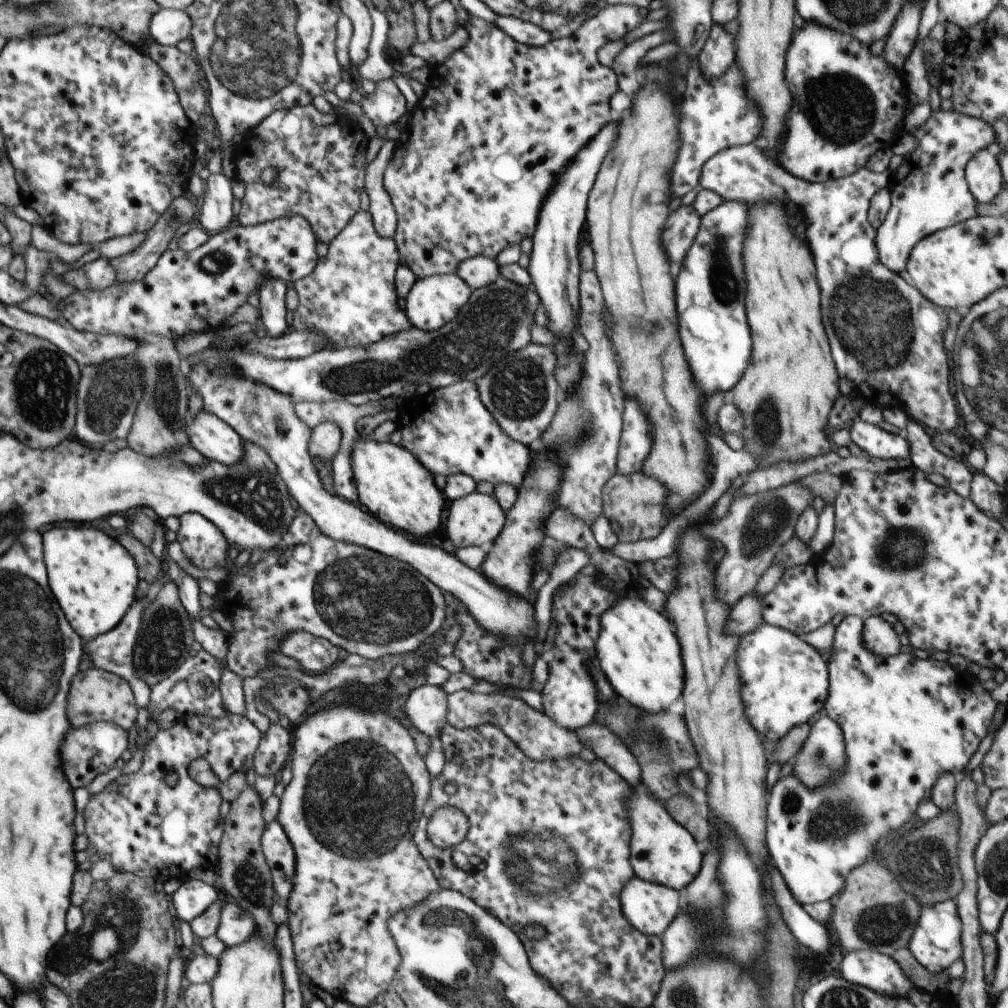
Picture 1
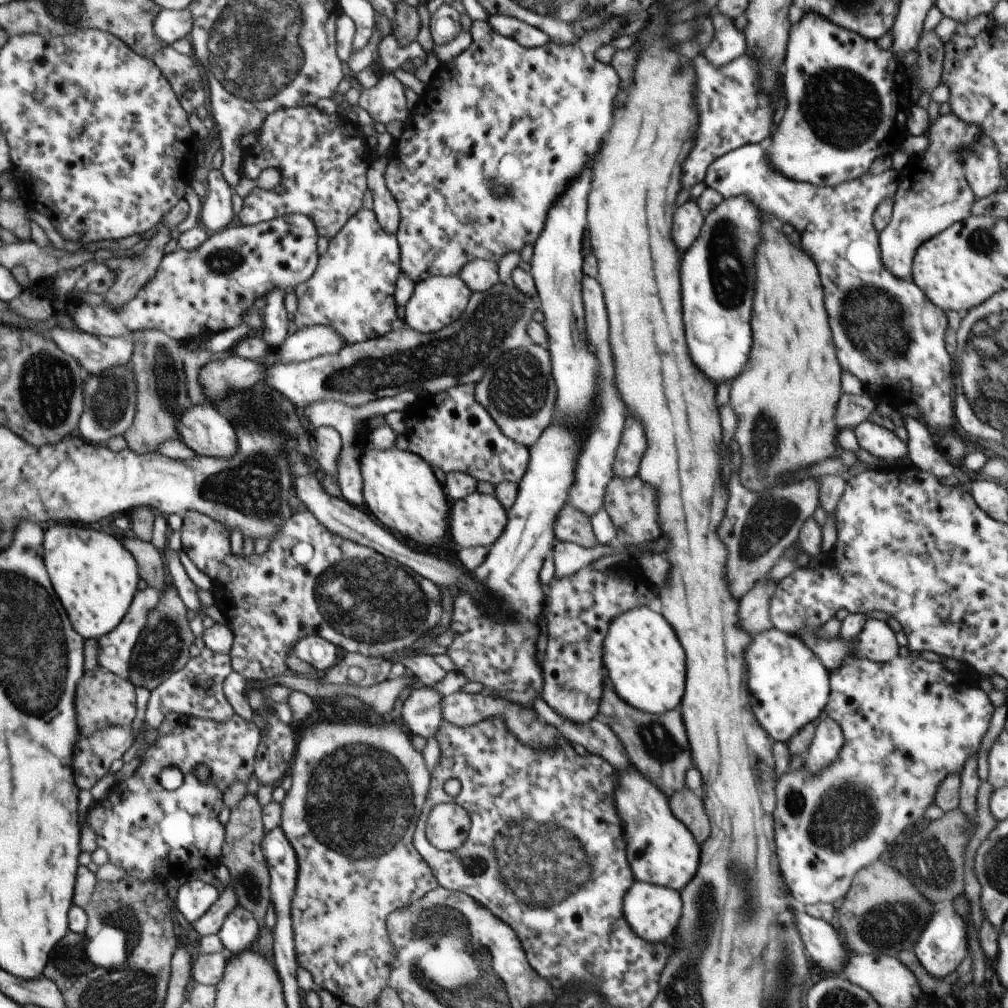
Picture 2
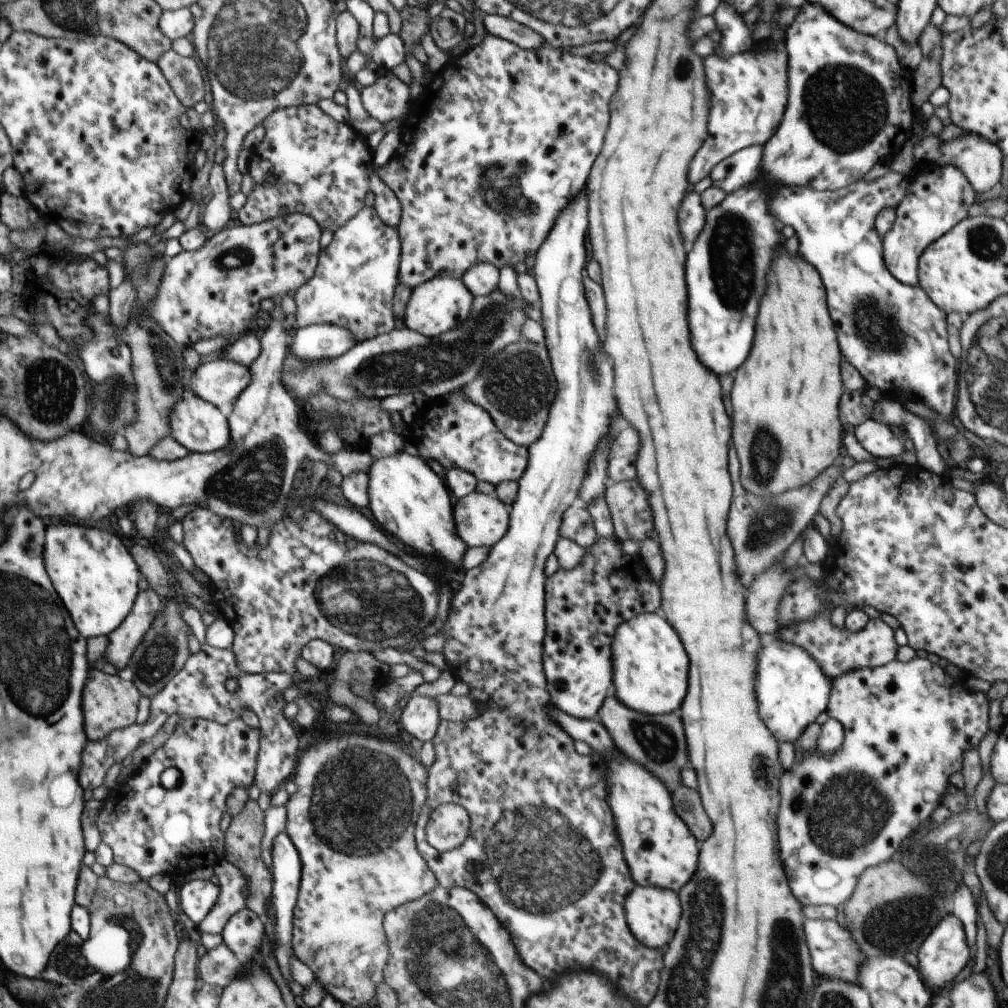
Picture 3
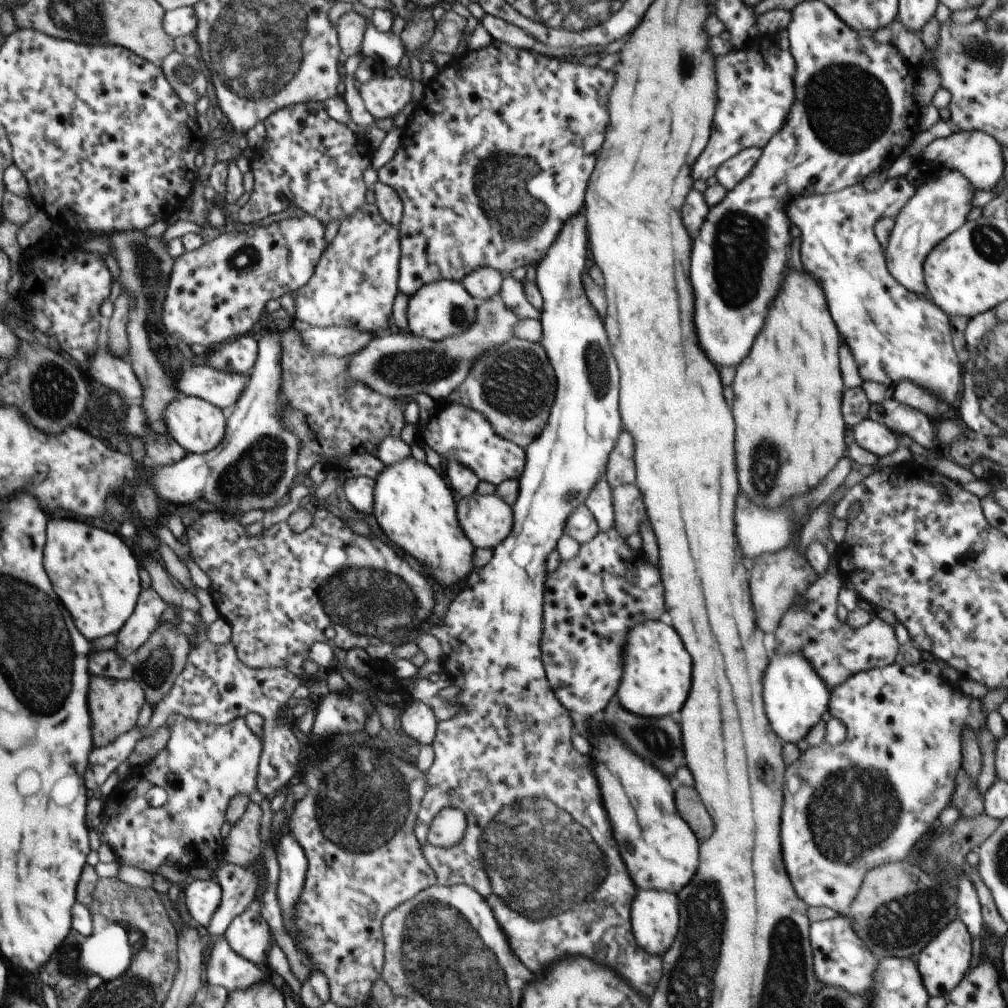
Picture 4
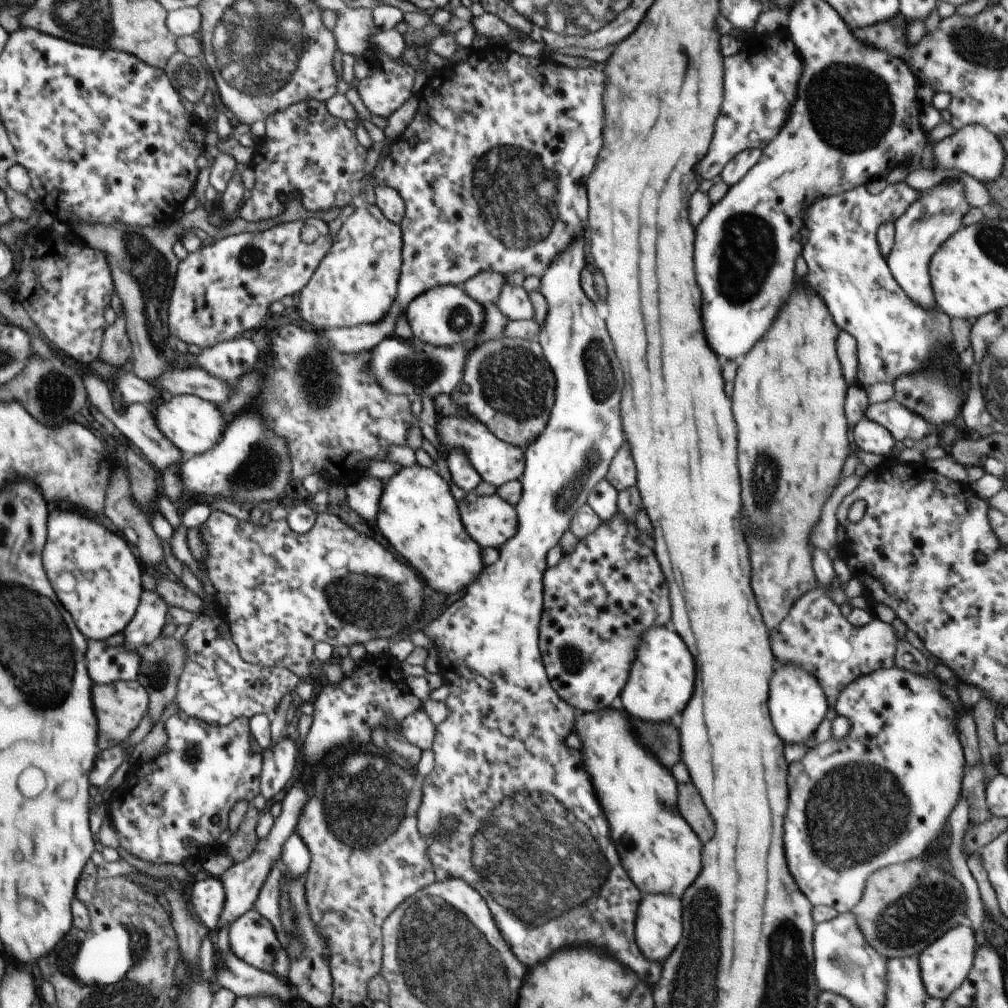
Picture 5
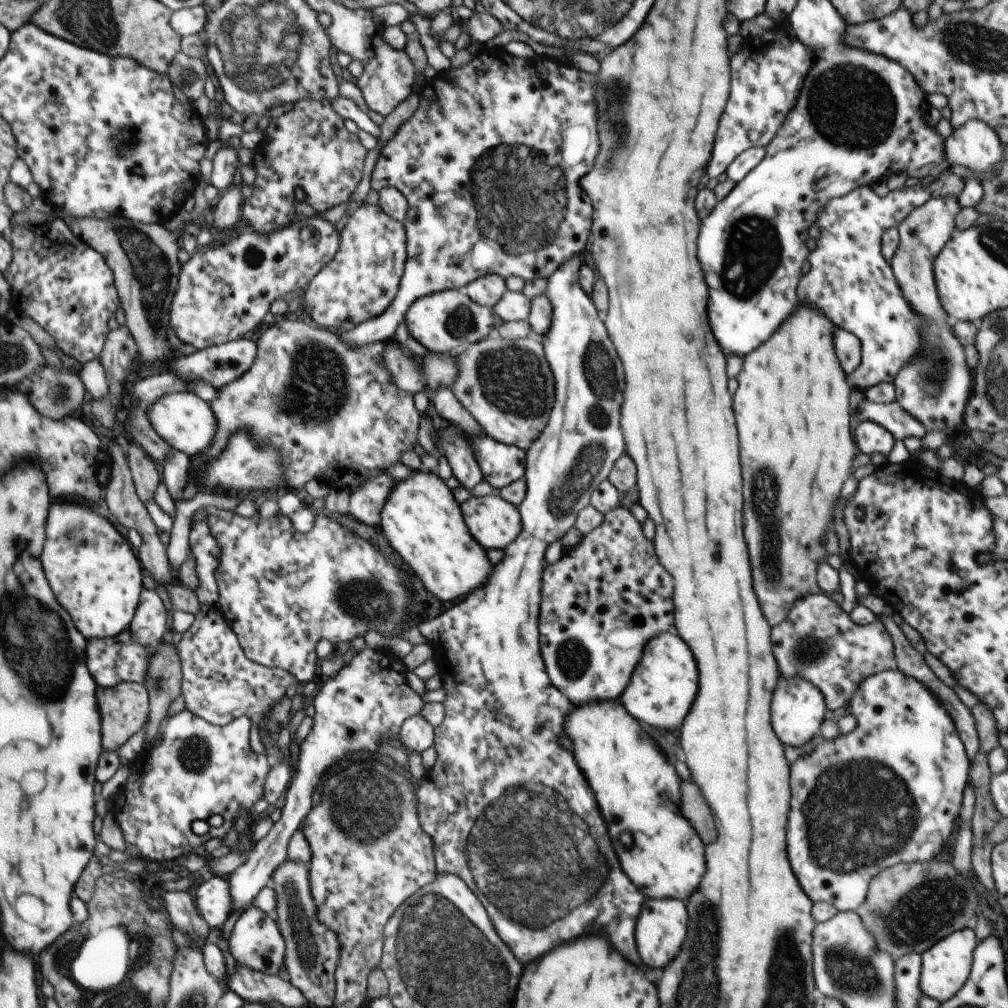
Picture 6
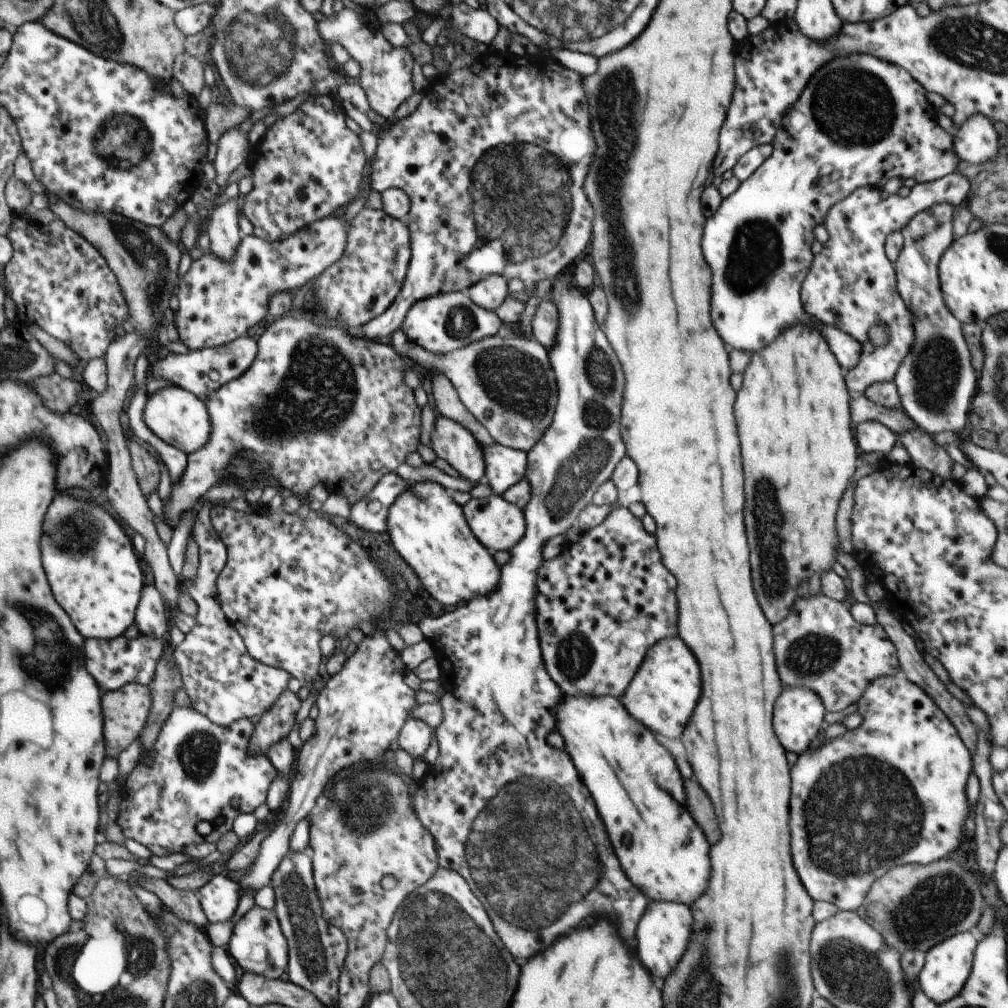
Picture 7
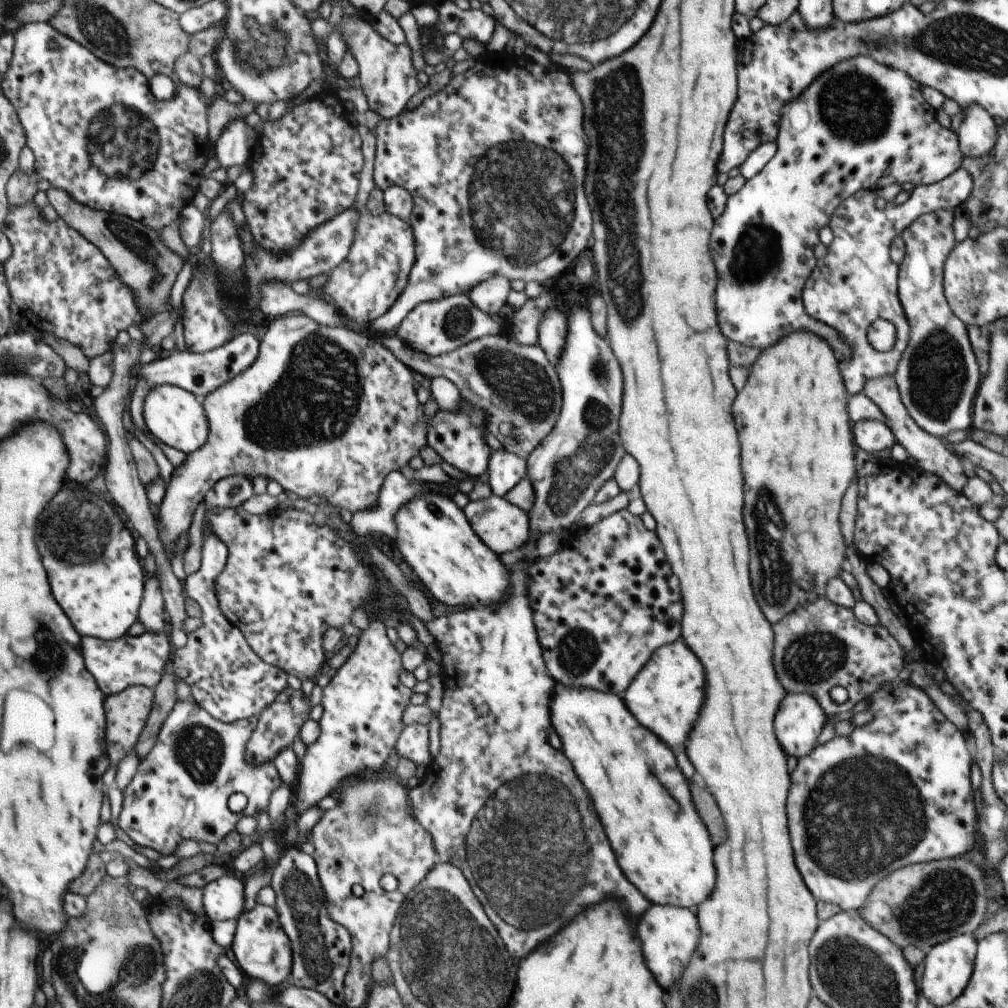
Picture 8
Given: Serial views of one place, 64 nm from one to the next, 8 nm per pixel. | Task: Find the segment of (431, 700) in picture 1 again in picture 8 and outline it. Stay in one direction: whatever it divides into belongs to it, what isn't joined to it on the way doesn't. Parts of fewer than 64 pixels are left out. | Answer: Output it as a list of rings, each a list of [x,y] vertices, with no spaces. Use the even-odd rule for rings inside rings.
[[[414,723],[403,728],[395,749],[400,758],[409,759],[417,766],[431,766],[433,758],[429,748],[429,725]]]

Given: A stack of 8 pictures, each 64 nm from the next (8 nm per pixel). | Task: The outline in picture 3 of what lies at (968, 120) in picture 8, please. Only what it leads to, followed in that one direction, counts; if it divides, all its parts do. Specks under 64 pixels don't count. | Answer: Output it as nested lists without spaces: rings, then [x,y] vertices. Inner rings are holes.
[[[967,133],[964,136],[954,138],[954,140],[946,140],[946,142],[937,136],[928,136],[914,146],[914,158],[917,162],[928,160],[928,162],[934,162],[938,169],[943,164],[956,166],[968,179],[977,194],[984,194],[988,190],[992,190],[1000,182],[1000,178],[1002,178],[1002,156],[1003,152],[998,144],[990,142],[977,133]]]

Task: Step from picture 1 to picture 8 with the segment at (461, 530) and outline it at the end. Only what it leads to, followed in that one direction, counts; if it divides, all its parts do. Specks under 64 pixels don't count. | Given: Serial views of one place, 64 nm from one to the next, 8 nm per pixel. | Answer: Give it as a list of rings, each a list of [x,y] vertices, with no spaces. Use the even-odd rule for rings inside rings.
[[[492,494],[484,500],[470,501],[463,511],[478,538],[498,555],[521,549],[529,539],[529,514],[508,502],[506,497]]]

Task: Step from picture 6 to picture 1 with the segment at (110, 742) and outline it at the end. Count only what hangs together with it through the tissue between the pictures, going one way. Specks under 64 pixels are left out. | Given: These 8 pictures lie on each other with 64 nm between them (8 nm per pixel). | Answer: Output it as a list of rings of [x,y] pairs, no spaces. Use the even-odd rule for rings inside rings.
[[[90,668],[84,672],[78,672],[70,687],[68,702],[66,702],[66,712],[71,720],[74,720],[74,728],[82,728],[91,724],[107,722],[121,725],[126,731],[134,726],[138,709],[136,708],[136,694],[132,694],[132,686],[124,677],[113,672]]]

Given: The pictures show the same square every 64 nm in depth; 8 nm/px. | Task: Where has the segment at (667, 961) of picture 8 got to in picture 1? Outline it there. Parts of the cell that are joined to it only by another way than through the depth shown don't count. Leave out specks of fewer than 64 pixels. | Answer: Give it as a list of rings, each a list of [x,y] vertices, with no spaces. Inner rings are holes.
[[[634,876],[620,894],[620,904],[626,920],[644,936],[661,937],[666,928],[672,924],[672,920],[680,914],[683,899],[677,890],[673,888],[646,882]]]

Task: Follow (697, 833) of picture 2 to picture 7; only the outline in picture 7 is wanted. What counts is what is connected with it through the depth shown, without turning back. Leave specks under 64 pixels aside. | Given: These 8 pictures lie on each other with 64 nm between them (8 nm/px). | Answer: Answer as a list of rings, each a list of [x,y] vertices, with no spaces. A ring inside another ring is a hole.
[[[684,780],[684,788],[686,788],[685,804],[690,816],[694,816],[696,824],[702,828],[706,840],[710,844],[716,844],[720,840],[720,828],[718,828],[718,820],[716,820],[716,814],[712,810],[712,804],[710,804],[706,792],[700,788],[700,784],[696,780]]]

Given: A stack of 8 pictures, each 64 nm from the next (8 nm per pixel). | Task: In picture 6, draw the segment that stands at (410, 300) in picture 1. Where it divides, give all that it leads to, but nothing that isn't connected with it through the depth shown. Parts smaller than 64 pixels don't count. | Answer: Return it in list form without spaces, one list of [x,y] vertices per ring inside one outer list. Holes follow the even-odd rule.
[[[446,289],[423,296],[409,306],[405,323],[412,335],[428,352],[448,354],[464,351],[469,345],[480,342],[497,330],[500,322],[492,309],[475,303],[461,289]]]

